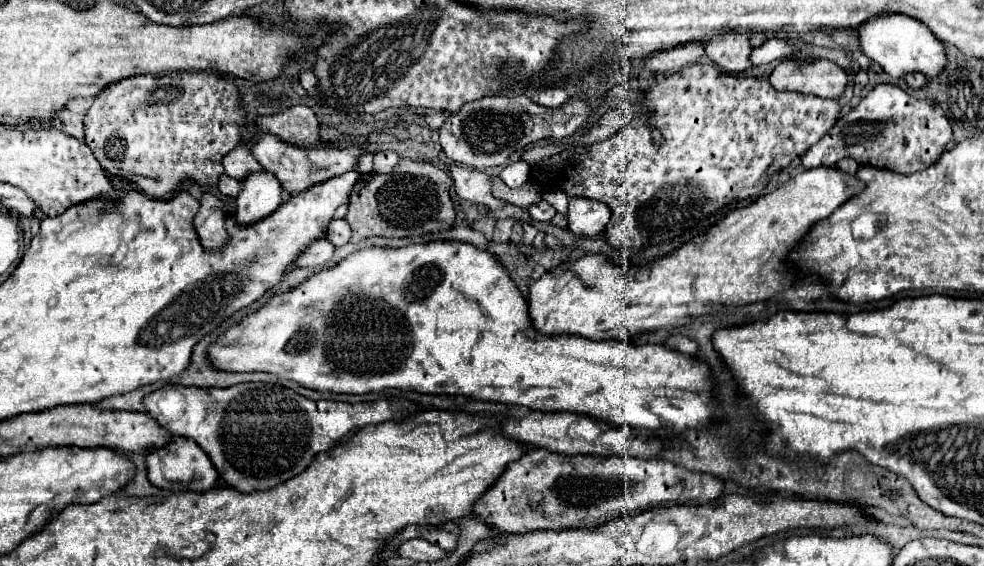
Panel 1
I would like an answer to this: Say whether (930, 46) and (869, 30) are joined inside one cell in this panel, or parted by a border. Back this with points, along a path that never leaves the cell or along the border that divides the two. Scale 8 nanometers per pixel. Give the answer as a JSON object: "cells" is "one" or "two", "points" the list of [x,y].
{"cells":"one","points":[[900,37]]}

